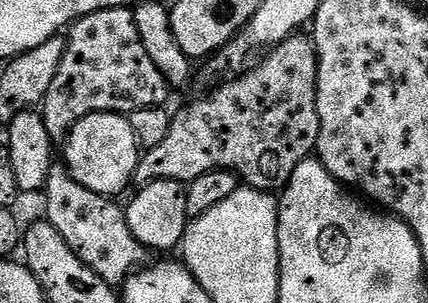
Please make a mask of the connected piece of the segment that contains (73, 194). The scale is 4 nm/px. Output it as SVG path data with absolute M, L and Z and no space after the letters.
M53 163L48 182L43 189L42 197L48 203L46 218L66 238L66 246L98 274L106 283L113 286L123 285L133 272L145 267L150 260L149 249L137 242L130 234L128 213L110 196L103 196L94 190L86 190L72 178L63 163Z

